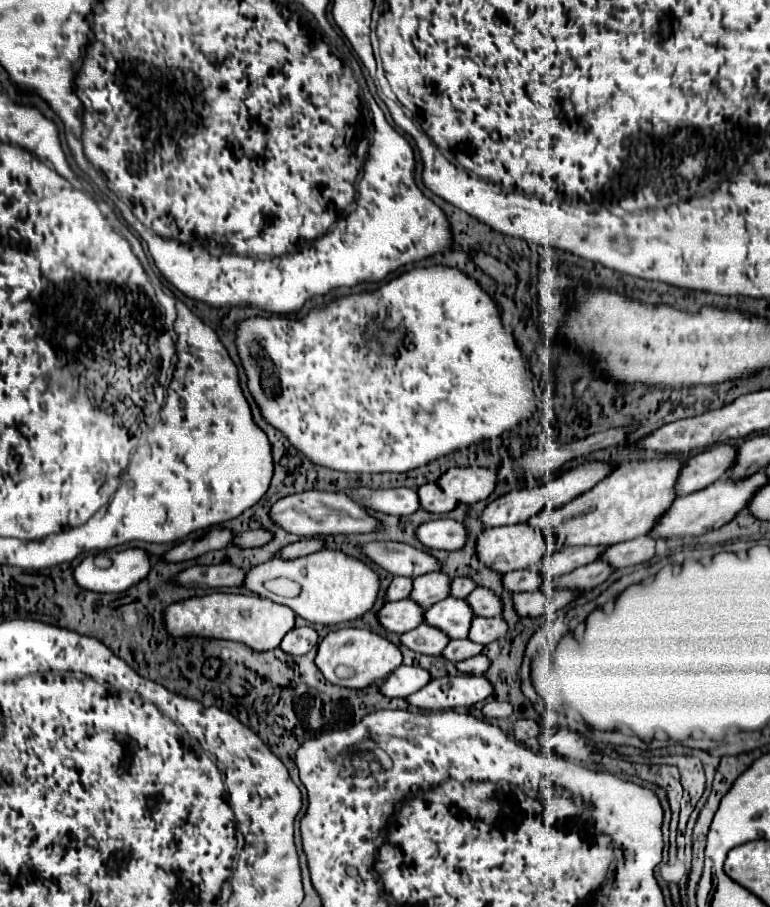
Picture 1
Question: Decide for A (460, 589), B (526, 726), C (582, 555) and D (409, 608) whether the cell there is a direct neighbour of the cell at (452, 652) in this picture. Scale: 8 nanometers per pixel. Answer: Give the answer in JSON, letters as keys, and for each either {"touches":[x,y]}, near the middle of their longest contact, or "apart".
{"A":"apart","B":"apart","C":"apart","D":"apart"}

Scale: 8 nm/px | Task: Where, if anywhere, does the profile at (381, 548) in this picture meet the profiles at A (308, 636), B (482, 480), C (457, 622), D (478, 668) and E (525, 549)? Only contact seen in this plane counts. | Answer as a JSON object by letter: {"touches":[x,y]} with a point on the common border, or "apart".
{"A":"apart","B":"apart","C":"apart","D":"apart","E":"apart"}

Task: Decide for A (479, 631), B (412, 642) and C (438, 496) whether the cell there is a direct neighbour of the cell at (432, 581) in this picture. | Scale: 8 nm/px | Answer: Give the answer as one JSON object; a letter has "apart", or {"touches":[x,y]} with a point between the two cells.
{"A":"apart","B":"apart","C":"apart"}

